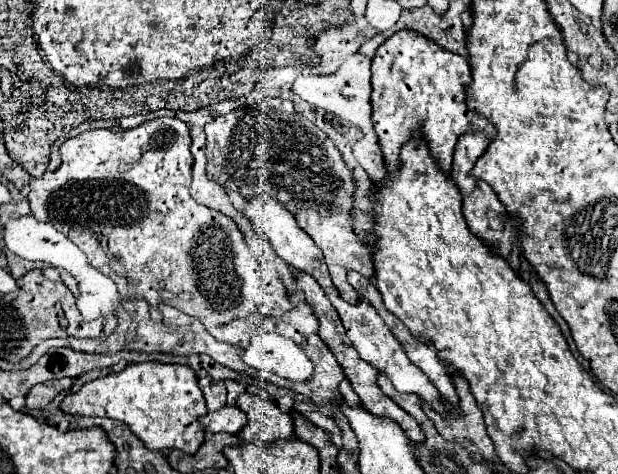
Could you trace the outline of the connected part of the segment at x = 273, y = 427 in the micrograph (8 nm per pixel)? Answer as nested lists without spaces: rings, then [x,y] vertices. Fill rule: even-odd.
[[[243,394],[237,400],[237,406],[249,418],[247,426],[239,432],[241,440],[271,444],[277,440],[293,438],[293,418],[289,414],[283,414],[273,402],[263,400],[255,394]]]

